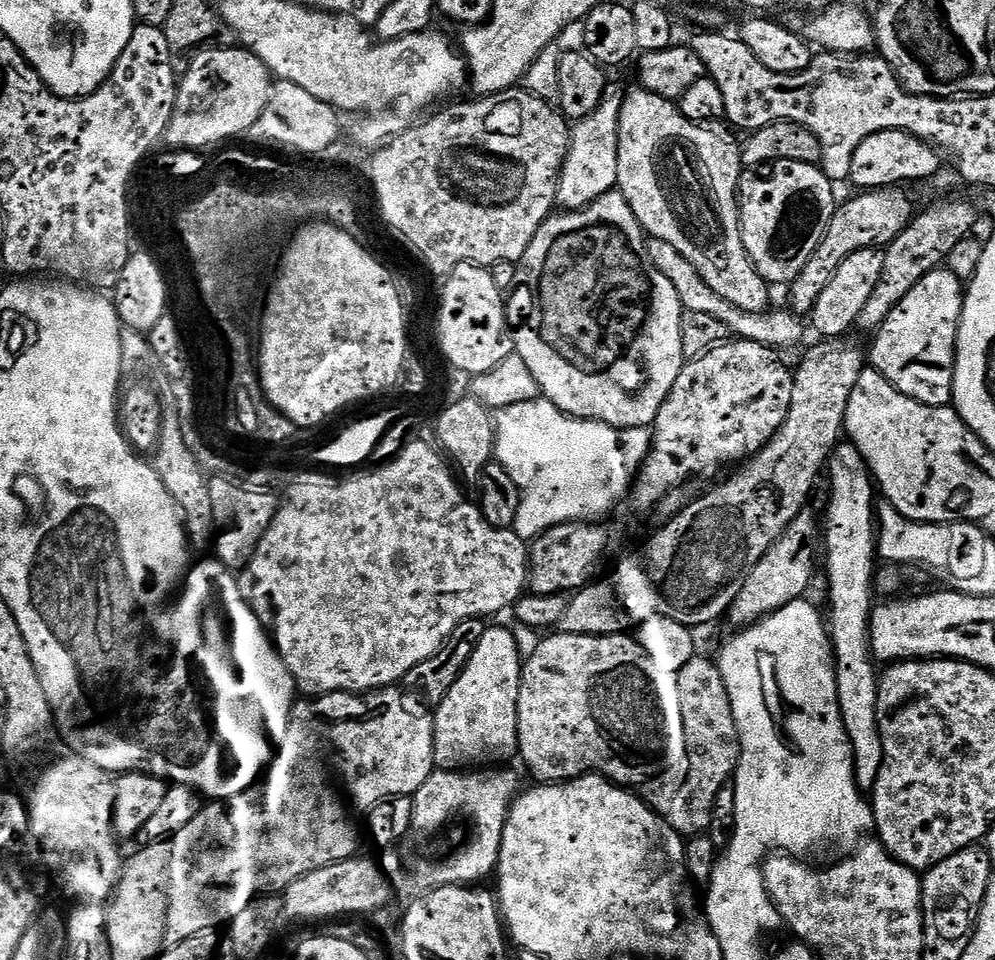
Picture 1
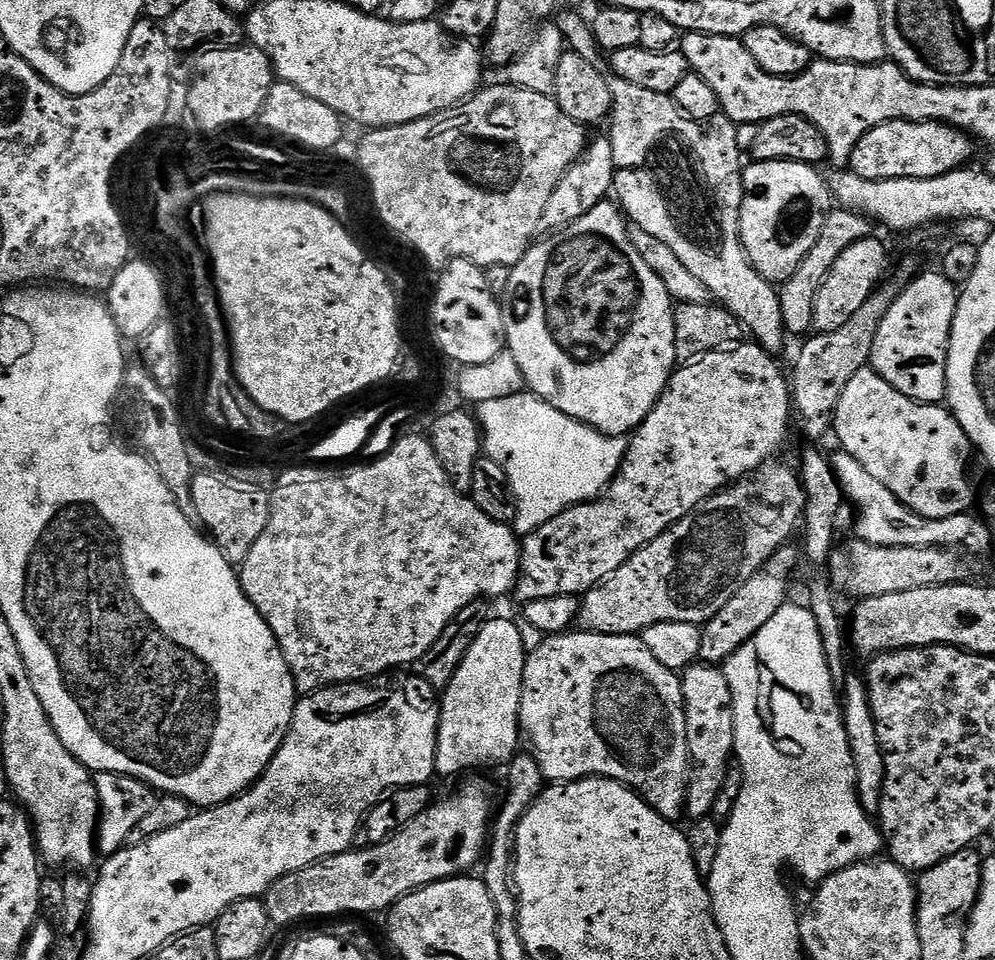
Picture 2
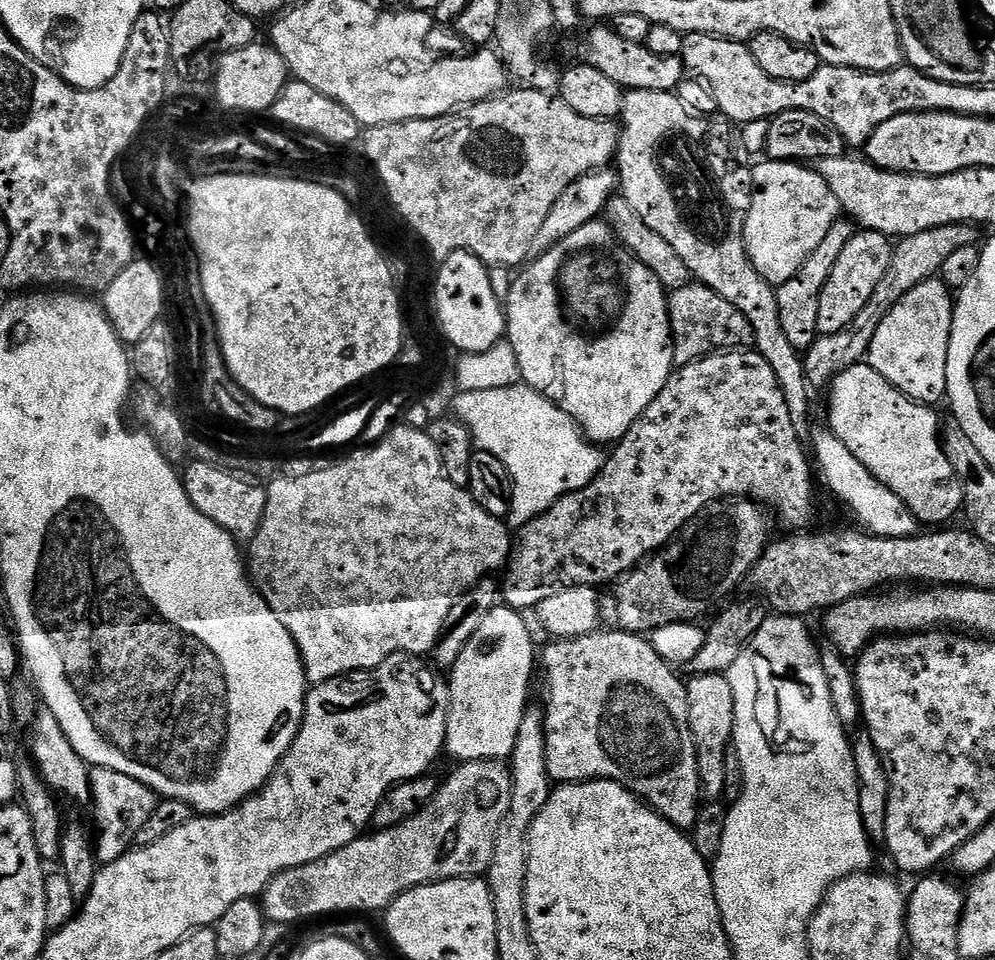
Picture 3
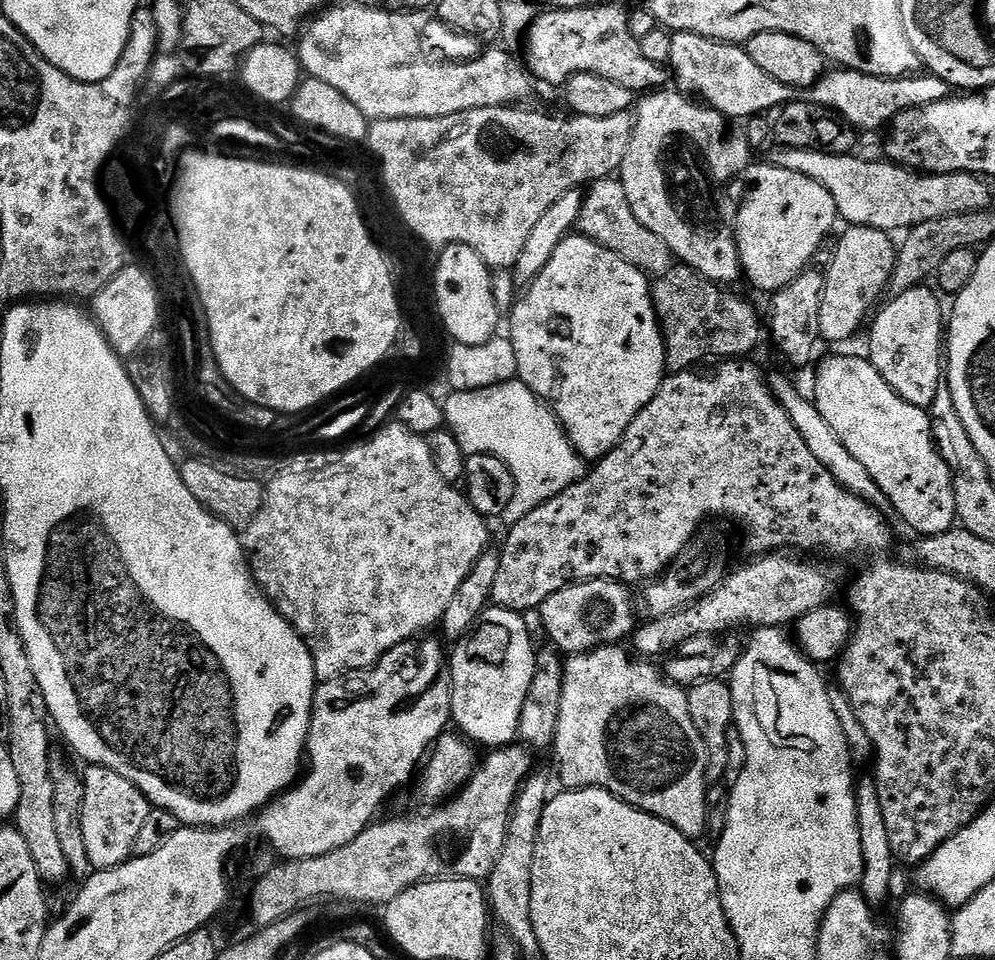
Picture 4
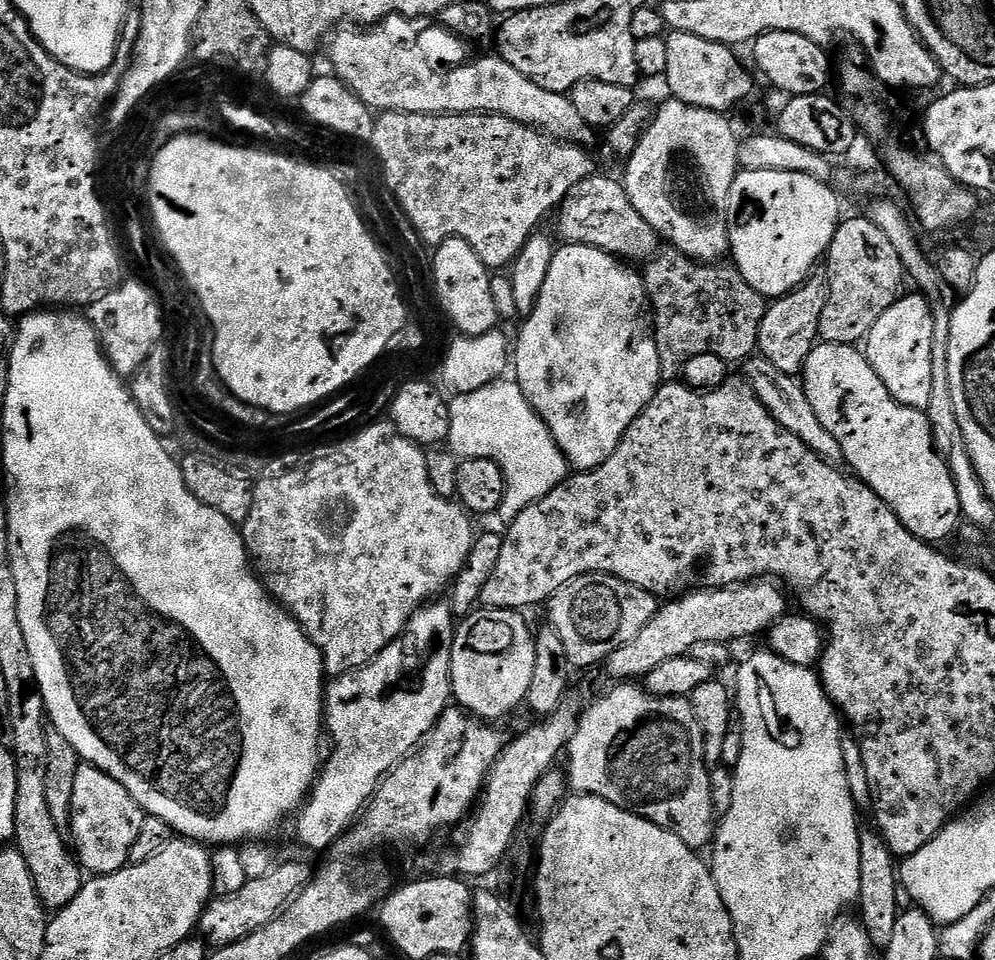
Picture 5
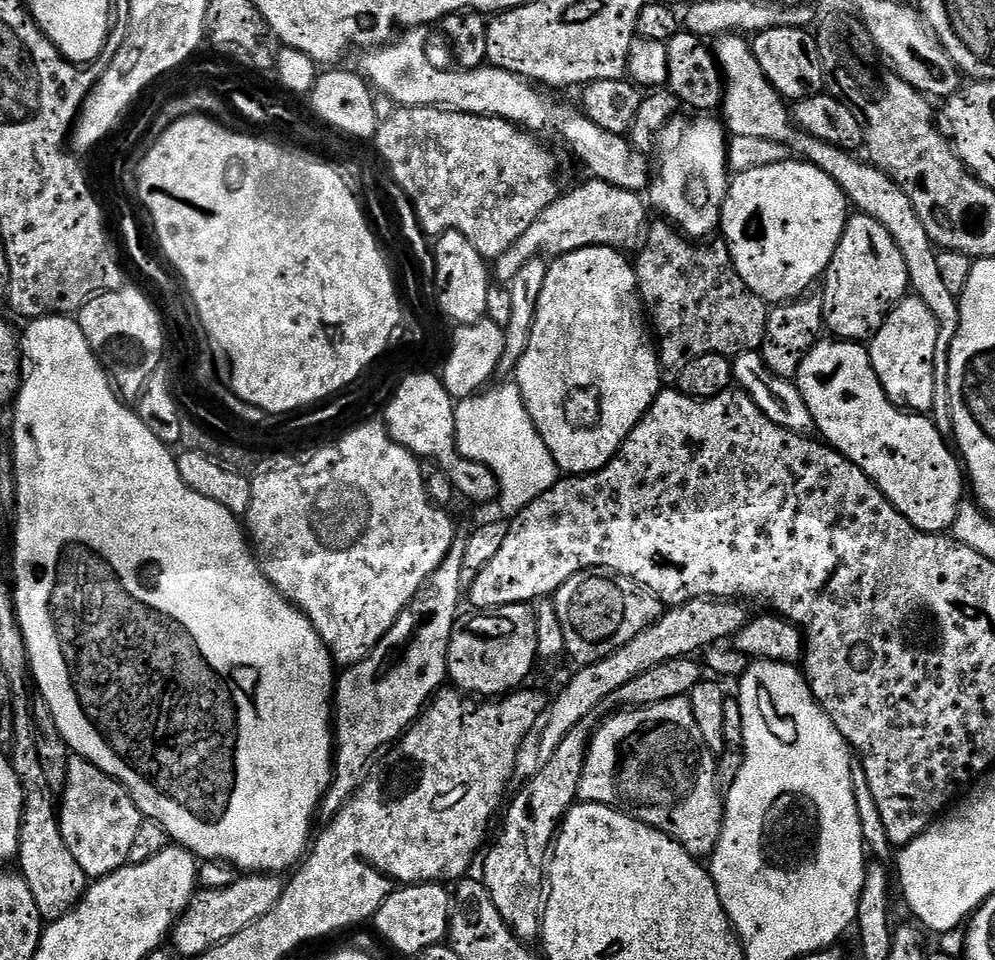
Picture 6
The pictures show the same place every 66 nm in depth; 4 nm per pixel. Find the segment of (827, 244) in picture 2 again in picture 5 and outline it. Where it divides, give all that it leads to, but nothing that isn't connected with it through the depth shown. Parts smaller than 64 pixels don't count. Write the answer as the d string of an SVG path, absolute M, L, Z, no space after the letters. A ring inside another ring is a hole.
M813 274L793 292L775 297L764 309L758 345L759 355L774 362L774 366L778 366L782 374L799 377L806 366L806 358L810 358L816 345L821 343L820 323L827 297L828 277L824 274Z

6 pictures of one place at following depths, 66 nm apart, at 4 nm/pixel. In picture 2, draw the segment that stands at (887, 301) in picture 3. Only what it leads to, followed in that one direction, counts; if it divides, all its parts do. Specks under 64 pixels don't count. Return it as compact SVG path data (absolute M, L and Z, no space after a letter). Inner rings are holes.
M908 260L896 272L892 281L881 283L866 302L838 330L816 332L803 341L800 353L790 368L790 395L795 415L800 415L800 424L809 436L809 441L816 442L819 436L829 435L834 424L838 398L846 390L846 382L858 374L858 370L869 367L874 350L874 338L878 338L878 326L890 310L890 306L900 296L900 291L917 275L918 267Z

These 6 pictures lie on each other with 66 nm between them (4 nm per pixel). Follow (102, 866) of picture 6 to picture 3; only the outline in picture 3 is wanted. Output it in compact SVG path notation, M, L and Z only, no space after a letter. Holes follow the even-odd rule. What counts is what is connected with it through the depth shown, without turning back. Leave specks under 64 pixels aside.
M92 768L88 777L92 787L90 809L92 808L92 816L96 819L95 855L97 861L105 865L132 851L138 830L146 826L146 818L150 818L150 814L156 809L158 797L142 782L130 778L130 774L118 774L118 770Z

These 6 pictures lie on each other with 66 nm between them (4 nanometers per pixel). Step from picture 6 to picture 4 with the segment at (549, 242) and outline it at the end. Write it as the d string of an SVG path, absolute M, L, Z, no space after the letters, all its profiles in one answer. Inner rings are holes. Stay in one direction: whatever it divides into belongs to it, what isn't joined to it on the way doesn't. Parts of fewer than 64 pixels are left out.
M609 178L597 180L583 193L584 205L580 211L578 225L579 235L588 236L594 242L606 246L618 258L626 258L630 266L640 268L644 275L655 278L666 274L674 266L674 257L666 242L658 238L651 230L646 230L638 218L634 218L634 210L630 210L630 202L626 198L626 190L619 179Z

